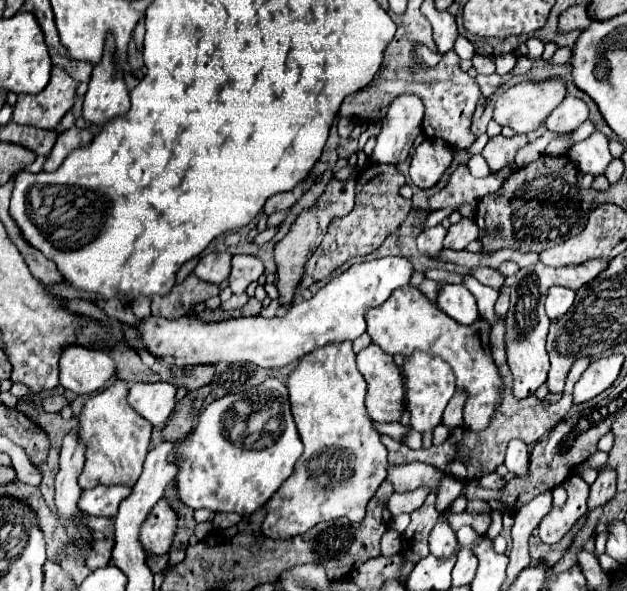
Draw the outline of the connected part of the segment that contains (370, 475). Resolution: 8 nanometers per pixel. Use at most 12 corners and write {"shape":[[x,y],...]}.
{"shape":[[351,341],[287,379],[303,441],[271,539],[365,519],[387,449]]}

